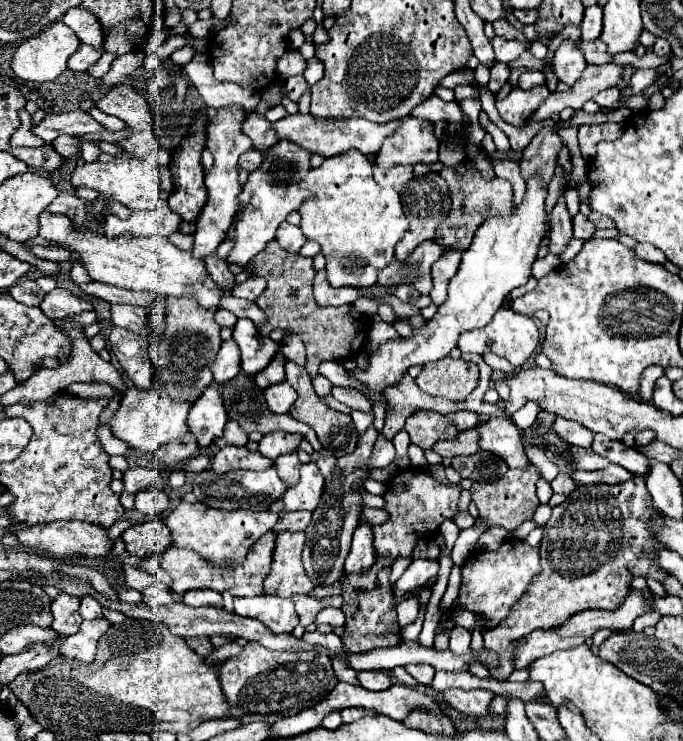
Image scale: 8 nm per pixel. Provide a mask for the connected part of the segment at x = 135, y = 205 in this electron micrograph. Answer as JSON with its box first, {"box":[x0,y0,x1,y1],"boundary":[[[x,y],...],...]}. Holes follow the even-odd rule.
{"box":[71,85,166,211],"boundary":[[[119,85],[119,87],[113,87],[111,91],[107,91],[97,101],[97,109],[125,121],[125,127],[129,129],[129,137],[115,143],[117,147],[121,147],[125,151],[121,155],[117,155],[113,163],[85,163],[83,167],[77,167],[71,175],[73,189],[91,187],[91,189],[99,191],[105,199],[115,199],[115,201],[123,203],[129,211],[155,209],[166,200],[159,197],[161,182],[157,152],[160,146],[159,141],[153,135],[153,119],[151,119],[151,111],[149,111],[145,97],[139,95],[131,85]],[[127,171],[131,171],[131,173],[127,173]]]}

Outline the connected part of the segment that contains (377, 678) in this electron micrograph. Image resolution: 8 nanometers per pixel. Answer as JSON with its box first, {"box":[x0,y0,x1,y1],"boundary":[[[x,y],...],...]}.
{"box":[359,671,393,691],"boundary":[[[361,671],[359,681],[365,689],[373,689],[373,691],[385,691],[393,683],[391,677],[383,671]]]}

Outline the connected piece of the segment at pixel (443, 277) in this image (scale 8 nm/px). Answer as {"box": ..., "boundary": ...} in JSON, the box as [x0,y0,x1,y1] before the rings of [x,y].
{"box":[429,251,461,305],"boundary":[[[447,251],[447,255],[443,255],[435,267],[431,269],[433,275],[433,293],[429,293],[433,305],[441,305],[447,299],[447,283],[449,279],[455,275],[459,261],[461,261],[461,251]]]}

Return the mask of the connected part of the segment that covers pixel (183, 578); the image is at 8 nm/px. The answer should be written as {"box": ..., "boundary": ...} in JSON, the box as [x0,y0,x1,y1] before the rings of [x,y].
{"box":[161,535,271,597],"boundary":[[[263,535],[263,539],[259,539],[251,551],[247,551],[247,559],[243,559],[239,567],[211,567],[211,563],[203,563],[195,551],[179,551],[177,547],[171,547],[163,553],[161,567],[171,575],[171,589],[179,595],[191,589],[213,589],[217,593],[229,591],[233,597],[255,597],[263,593],[263,579],[271,569],[271,539]]]}

